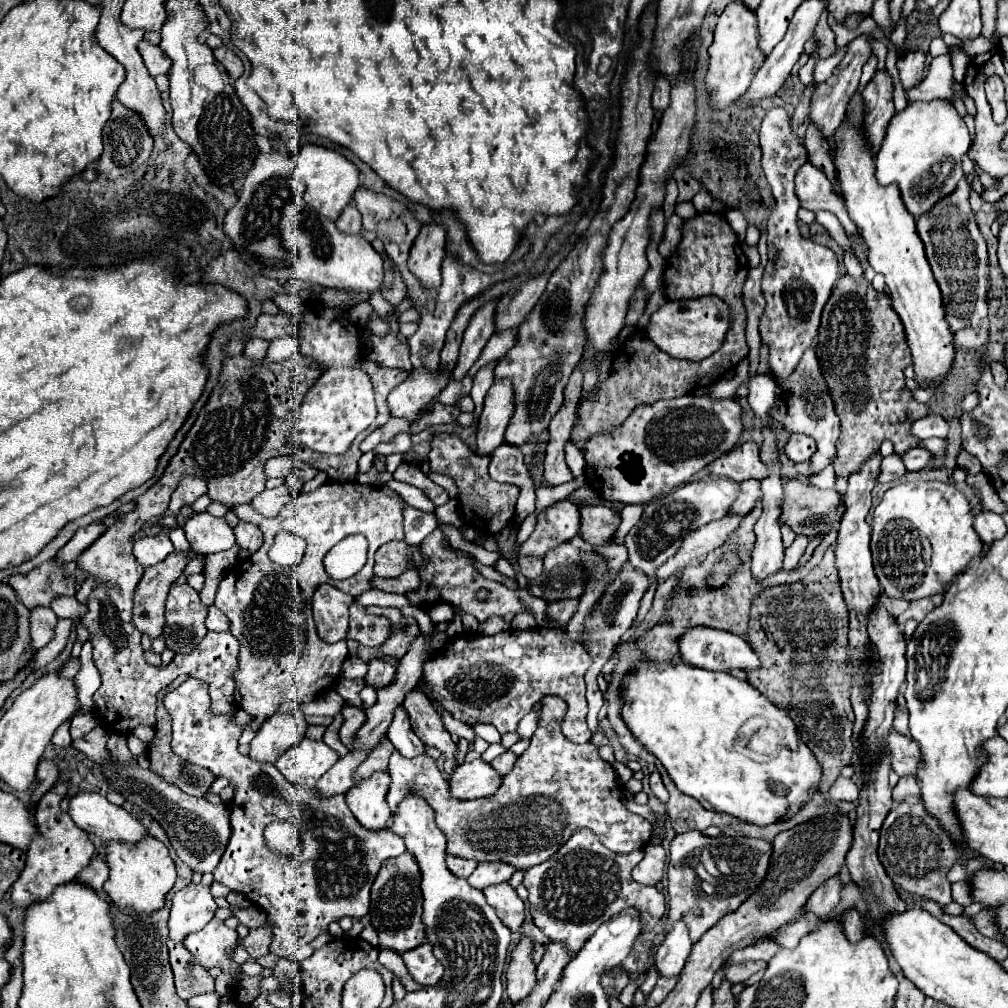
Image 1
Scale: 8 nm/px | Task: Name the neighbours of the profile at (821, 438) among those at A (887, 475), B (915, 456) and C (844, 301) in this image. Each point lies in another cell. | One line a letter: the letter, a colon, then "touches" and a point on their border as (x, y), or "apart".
A: apart
B: apart
C: touches (832, 400)

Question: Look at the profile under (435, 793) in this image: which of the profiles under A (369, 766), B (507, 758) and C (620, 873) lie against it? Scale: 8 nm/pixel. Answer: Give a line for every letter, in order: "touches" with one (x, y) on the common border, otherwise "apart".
A: touches (388, 760)
B: touches (512, 767)
C: touches (597, 839)

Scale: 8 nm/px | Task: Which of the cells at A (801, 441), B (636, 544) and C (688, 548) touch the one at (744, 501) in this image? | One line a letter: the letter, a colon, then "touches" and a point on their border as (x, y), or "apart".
A: apart
B: touches (735, 500)
C: touches (737, 513)

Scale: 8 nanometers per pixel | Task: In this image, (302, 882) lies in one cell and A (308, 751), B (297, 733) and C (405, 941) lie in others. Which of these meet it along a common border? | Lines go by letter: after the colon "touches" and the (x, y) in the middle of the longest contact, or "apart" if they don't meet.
A: touches (291, 781)
B: touches (260, 761)
C: touches (375, 878)

